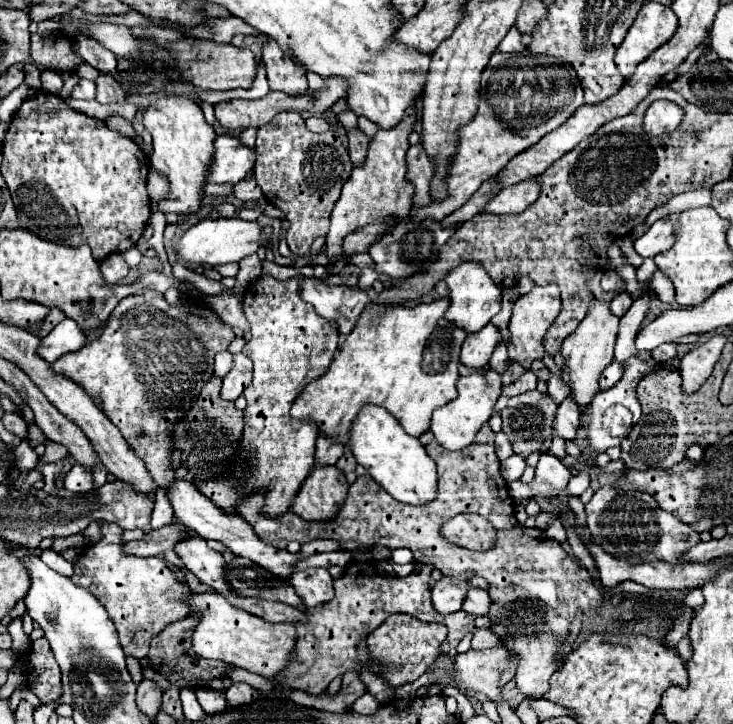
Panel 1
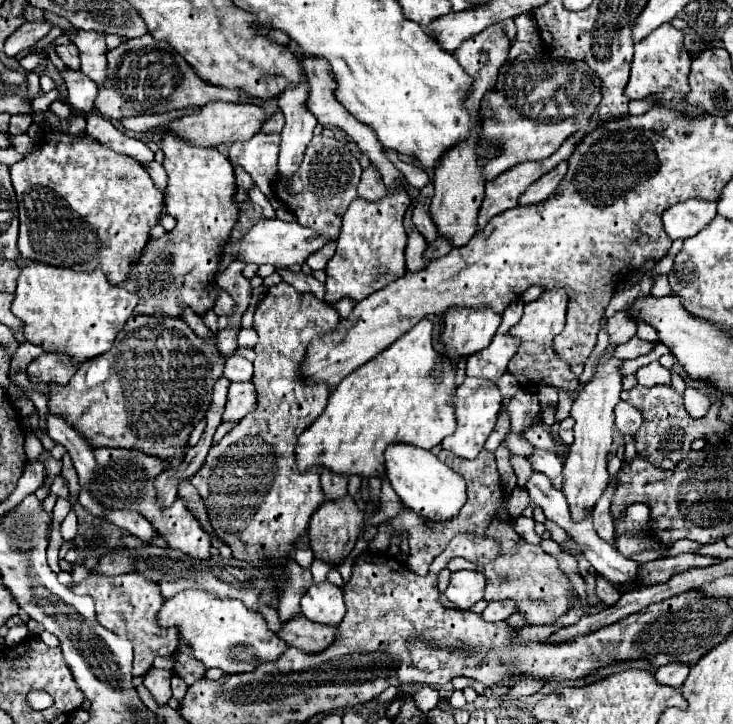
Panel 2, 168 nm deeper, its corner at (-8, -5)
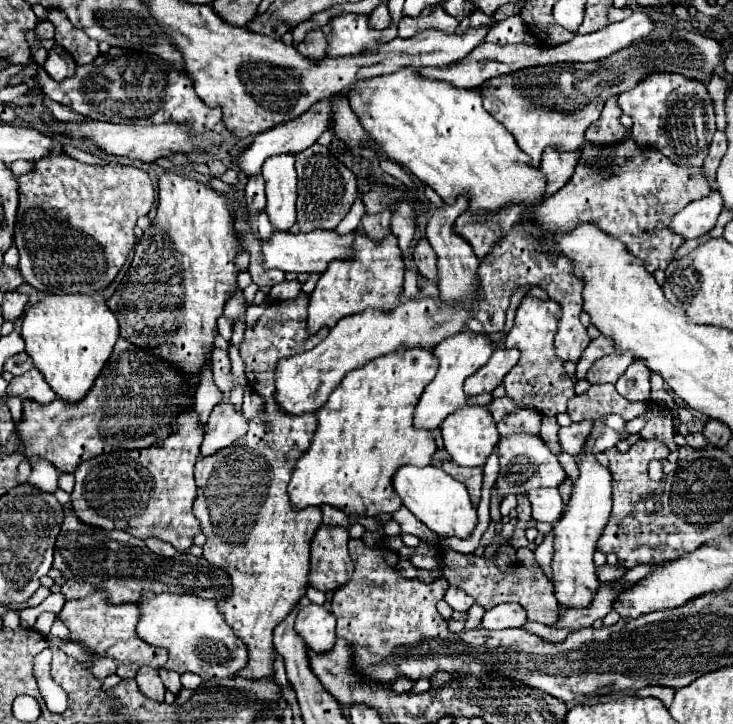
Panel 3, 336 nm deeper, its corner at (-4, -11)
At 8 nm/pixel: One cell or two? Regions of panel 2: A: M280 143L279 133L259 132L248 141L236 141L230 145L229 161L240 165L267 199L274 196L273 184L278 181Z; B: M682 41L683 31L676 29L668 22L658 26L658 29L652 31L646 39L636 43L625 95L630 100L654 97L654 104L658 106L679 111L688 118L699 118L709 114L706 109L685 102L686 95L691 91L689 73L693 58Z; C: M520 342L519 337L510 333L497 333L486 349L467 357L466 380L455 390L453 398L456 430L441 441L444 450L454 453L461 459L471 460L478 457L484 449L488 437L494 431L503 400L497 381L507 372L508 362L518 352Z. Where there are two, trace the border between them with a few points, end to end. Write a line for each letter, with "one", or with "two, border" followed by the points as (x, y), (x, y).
A: one
B: one
C: two, border (466, 376), (488, 378), (496, 384)

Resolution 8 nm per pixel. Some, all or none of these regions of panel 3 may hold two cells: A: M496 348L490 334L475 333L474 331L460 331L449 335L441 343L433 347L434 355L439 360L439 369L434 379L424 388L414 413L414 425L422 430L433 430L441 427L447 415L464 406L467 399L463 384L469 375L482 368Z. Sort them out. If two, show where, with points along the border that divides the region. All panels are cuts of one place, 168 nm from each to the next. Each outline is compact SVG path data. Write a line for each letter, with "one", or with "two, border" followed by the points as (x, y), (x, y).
A: one

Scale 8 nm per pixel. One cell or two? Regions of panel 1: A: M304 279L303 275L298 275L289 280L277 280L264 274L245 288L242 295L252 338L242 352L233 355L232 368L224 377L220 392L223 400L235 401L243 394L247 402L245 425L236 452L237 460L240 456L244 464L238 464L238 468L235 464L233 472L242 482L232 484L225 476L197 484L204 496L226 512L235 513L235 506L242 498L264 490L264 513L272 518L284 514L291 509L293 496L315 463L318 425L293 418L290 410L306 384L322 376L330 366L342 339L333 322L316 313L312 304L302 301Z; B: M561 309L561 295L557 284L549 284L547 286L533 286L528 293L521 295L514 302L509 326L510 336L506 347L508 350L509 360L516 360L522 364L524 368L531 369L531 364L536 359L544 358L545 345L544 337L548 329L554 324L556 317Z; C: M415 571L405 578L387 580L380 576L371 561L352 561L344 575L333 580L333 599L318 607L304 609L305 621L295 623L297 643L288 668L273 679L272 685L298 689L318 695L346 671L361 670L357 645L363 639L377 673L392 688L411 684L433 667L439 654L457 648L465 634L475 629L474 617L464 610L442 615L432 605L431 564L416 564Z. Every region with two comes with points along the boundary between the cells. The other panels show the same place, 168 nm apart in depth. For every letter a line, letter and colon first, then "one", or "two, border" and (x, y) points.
A: two, border (241, 352), (252, 362), (251, 379), (243, 393)
B: one
C: two, border (364, 638), (389, 615), (405, 612), (423, 621), (445, 626), (446, 635), (439, 653)

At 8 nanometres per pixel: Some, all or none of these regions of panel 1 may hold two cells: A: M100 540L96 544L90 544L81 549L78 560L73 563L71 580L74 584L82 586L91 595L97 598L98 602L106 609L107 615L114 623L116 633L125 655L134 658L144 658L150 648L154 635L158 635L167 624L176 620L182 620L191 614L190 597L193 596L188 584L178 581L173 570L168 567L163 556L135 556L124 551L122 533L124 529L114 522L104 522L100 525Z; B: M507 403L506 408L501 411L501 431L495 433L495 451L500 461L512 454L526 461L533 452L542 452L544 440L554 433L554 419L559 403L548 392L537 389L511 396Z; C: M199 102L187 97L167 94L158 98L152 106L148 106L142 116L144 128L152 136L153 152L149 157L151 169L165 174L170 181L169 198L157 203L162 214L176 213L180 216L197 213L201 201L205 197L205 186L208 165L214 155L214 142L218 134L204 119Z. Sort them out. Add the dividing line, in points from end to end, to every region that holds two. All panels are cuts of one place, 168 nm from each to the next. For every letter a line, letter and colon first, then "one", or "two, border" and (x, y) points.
A: one
B: two, border (501, 430), (509, 441), (514, 453)
C: one

